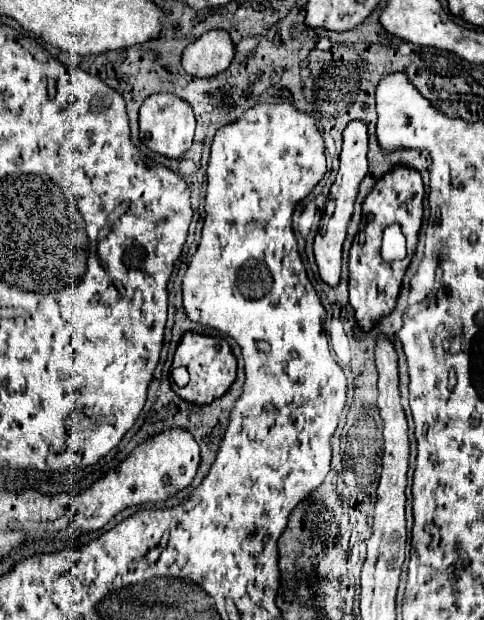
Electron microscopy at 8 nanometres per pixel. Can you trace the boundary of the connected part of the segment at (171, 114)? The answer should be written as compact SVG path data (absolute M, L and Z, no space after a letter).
M152 94L140 108L140 140L154 152L166 158L180 158L190 146L194 138L194 112L192 106L172 94Z

